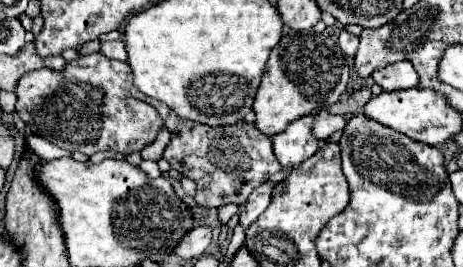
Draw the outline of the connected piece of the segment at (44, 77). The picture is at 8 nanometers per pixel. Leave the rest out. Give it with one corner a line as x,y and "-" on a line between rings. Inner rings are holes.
90,54
68,62
64,72
40,68
24,74
16,88
16,110
26,128
50,144
86,156
102,150
126,156
150,144
164,124
160,114
150,104
132,98
130,90
130,66
126,62
110,60
104,54

